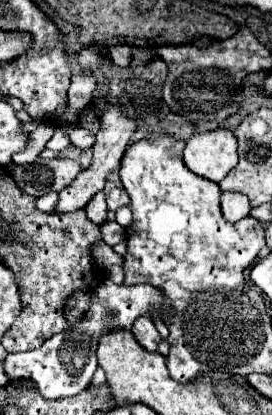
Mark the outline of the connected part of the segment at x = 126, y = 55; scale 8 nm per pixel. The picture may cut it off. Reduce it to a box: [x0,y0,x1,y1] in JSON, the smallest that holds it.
[107,45,132,67]

